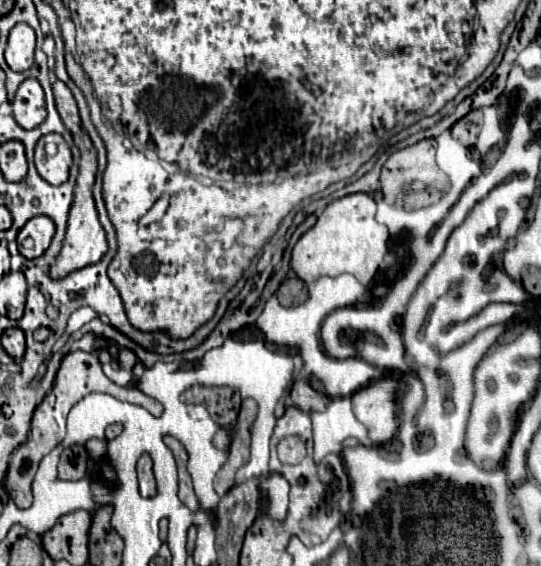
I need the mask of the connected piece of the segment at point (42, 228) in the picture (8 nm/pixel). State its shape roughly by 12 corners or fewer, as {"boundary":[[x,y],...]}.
{"boundary":[[32,217],[18,231],[18,251],[36,259],[48,249],[54,221]]}

